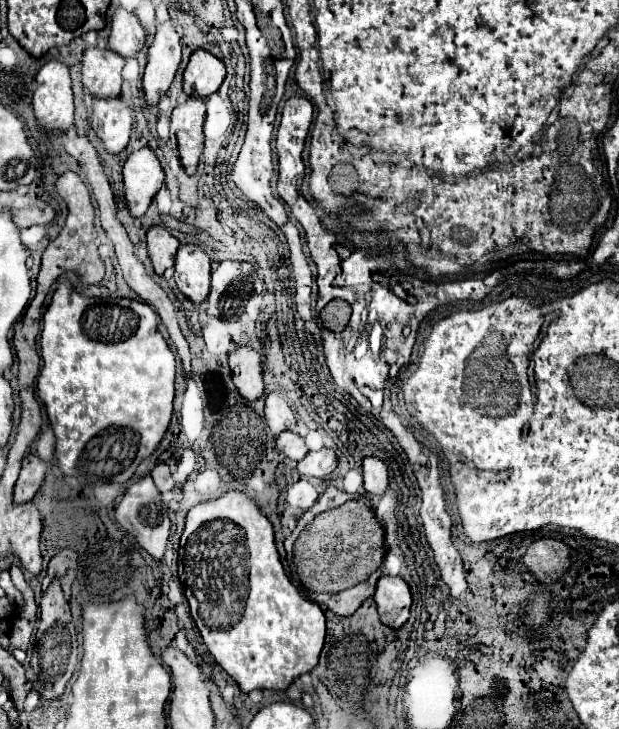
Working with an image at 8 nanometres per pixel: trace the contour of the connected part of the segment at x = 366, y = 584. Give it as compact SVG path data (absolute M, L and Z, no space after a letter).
M377 571L377 573L373 573L367 581L357 583L357 585L351 587L351 589L333 593L331 599L329 599L329 603L327 603L327 607L329 607L333 613L337 613L337 615L353 615L353 613L361 607L361 603L375 593L375 585L377 585L379 575L381 575L381 573Z

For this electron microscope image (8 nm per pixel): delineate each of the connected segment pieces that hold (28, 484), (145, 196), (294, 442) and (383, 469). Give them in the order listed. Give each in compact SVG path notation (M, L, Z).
M27 455L23 459L23 467L15 485L15 503L31 501L33 495L39 491L39 487L45 481L47 473L47 461L43 461L39 455Z
M141 147L129 155L129 159L123 165L123 183L125 183L125 199L129 205L129 213L133 217L141 217L147 211L151 199L161 189L163 179L165 173L153 149Z
M283 431L279 437L277 437L277 447L289 457L289 459L295 459L295 461L301 461L305 455L307 455L307 445L303 441L303 437L295 431Z
M379 457L363 459L363 477L365 477L365 491L371 495L381 495L389 485L387 465Z

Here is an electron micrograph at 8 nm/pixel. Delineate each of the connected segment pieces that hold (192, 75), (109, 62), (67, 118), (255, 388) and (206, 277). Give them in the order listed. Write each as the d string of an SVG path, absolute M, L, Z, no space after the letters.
M205 49L193 51L185 73L183 89L191 97L209 97L215 93L225 79L225 65Z
M85 49L83 85L93 97L119 97L123 57L111 49Z
M47 61L37 77L37 89L33 93L33 111L35 117L39 121L39 125L47 131L57 129L57 131L65 131L71 123L73 123L73 91L71 91L71 79L69 79L69 67L61 61Z
M251 345L237 347L229 355L229 367L233 371L233 383L237 391L247 401L255 401L263 395L263 369L261 369L261 353L257 353Z
M183 245L175 259L175 283L193 301L203 303L209 295L211 259L197 245Z

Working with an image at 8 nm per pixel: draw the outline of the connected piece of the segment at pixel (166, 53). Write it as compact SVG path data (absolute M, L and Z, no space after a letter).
M171 19L157 25L155 39L147 49L147 67L143 75L143 91L149 105L159 101L175 77L181 61L179 41L181 35L177 33Z

